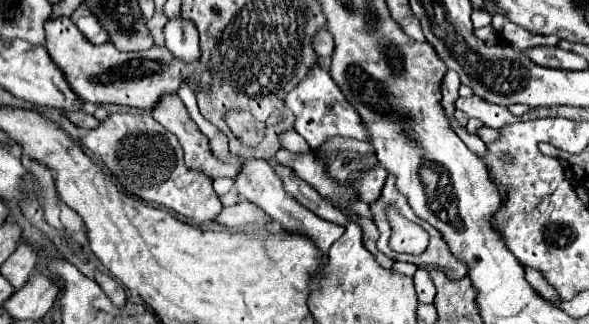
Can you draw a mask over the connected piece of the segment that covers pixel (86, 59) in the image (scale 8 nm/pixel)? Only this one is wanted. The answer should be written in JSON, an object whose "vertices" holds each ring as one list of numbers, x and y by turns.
{"vertices":[[54,18,44,24,46,30,46,50,60,66,68,78,68,84,84,102,98,104,120,104,140,110,152,110,162,96,176,96,180,84,188,84,194,94,208,90,212,86,212,72,200,62,194,60,186,64,176,58,166,46,152,46,142,52,120,52,112,42,92,46,80,30,70,22,70,18]]}

